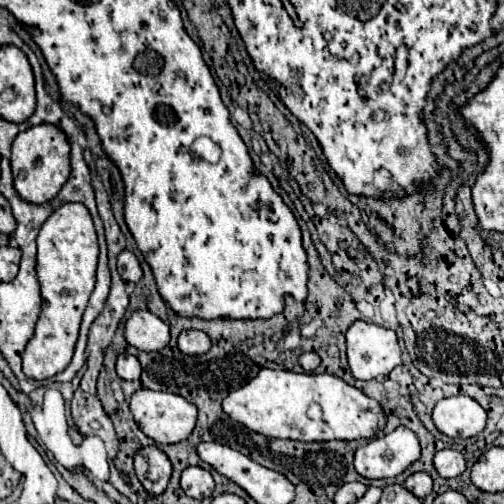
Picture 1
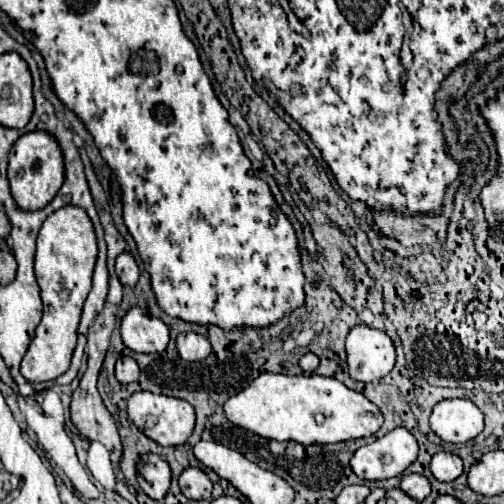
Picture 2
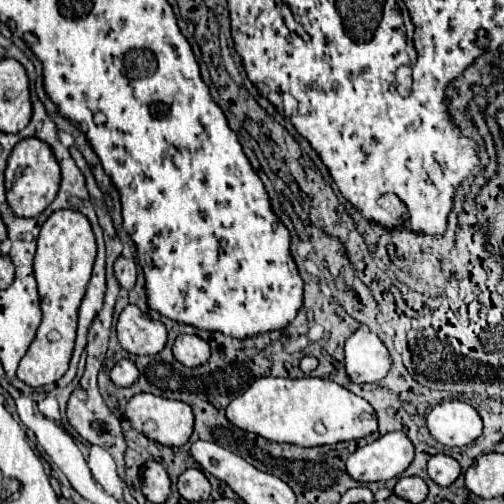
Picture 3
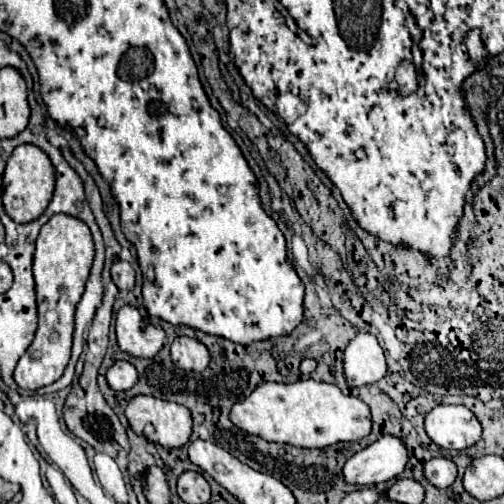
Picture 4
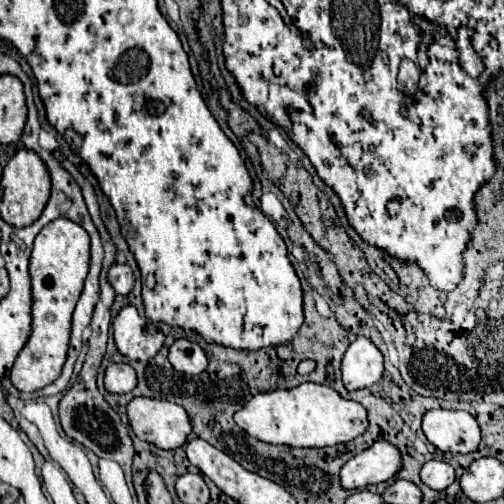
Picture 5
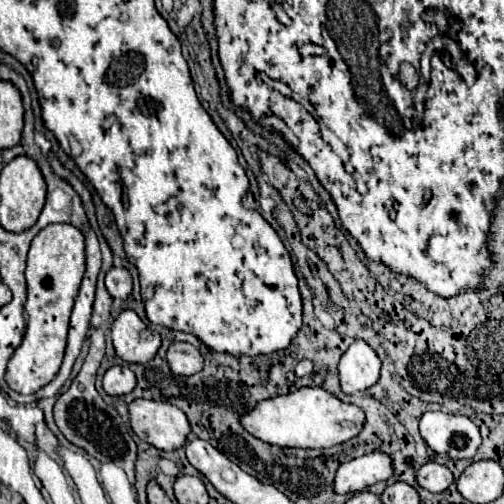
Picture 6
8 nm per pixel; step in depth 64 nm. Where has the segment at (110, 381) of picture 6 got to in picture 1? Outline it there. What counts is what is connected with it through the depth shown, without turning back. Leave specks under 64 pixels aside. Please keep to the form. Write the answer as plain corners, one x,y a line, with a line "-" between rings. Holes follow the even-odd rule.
120,354
118,362
116,362
116,370
122,380
138,380
142,374
138,358
132,354

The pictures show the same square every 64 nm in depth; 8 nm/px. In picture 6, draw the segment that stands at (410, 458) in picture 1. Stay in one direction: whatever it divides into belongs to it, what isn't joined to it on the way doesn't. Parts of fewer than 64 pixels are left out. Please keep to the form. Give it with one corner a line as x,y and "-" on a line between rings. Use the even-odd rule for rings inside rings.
376,450
342,464
336,472
334,490
338,494
362,492
376,482
388,480
392,474
394,474
392,458
384,450

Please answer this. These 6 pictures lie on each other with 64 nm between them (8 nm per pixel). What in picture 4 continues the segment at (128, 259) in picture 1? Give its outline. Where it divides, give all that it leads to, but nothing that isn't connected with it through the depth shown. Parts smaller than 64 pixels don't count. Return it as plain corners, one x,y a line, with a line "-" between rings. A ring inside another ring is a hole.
116,260
112,264
112,280
116,282
118,290
132,290
134,288
134,268
130,262
124,262
124,260

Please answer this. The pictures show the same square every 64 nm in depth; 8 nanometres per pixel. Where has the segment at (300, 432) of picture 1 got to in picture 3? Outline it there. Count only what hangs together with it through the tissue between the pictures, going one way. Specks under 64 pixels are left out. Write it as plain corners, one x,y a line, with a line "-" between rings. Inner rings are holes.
258,378
244,394
236,396
226,408
228,420
272,442
290,442
296,446
322,446
346,440
358,440
378,430
374,408
334,380
324,378

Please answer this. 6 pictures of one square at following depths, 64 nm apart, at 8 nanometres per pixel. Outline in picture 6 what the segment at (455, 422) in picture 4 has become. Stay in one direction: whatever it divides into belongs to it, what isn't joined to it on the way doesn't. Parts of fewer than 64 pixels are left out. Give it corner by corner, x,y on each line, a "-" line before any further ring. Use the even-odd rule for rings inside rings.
424,412
420,418
420,434
426,444
438,452
448,454
450,458
472,458
480,446
478,426
462,414
444,414
444,412

